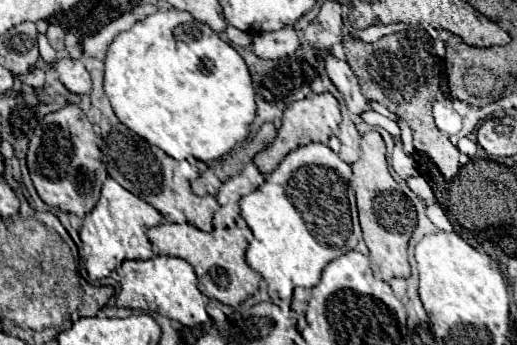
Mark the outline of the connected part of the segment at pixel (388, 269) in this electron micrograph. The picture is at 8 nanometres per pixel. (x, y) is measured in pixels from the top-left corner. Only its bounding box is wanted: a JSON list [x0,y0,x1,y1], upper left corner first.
[350,131,416,281]

